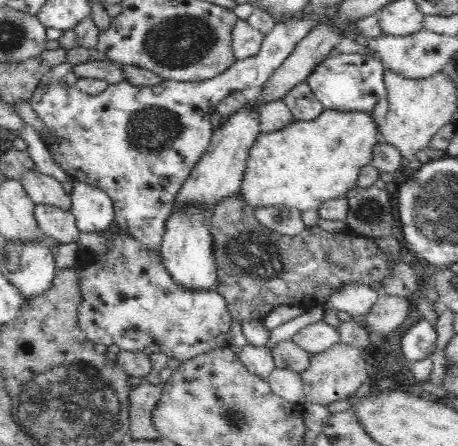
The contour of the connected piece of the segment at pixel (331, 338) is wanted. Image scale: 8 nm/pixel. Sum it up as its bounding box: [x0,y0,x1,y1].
[291,321,341,355]

